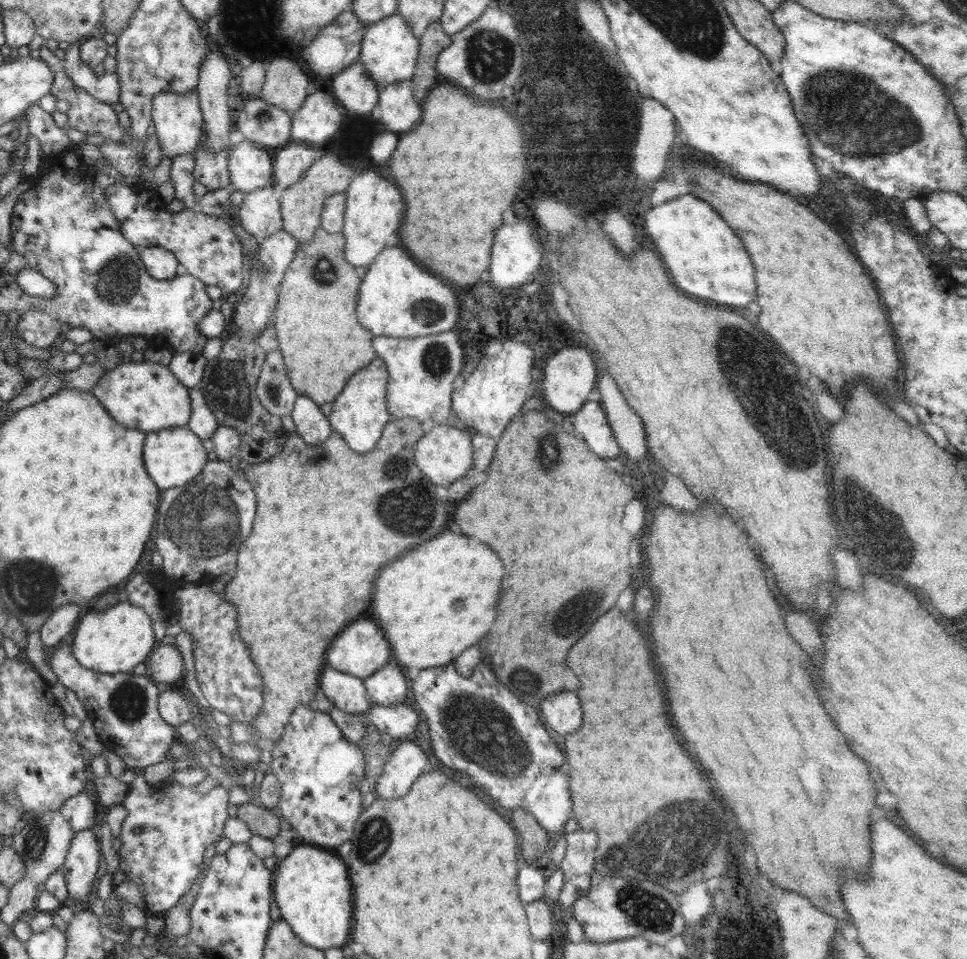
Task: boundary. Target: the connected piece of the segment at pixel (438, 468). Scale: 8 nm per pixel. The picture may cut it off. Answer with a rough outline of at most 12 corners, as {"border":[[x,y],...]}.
{"border":[[443,424],[418,439],[414,461],[450,486],[472,466],[468,433]]}

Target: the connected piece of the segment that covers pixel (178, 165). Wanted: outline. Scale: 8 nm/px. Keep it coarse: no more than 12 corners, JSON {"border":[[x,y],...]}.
{"border":[[193,154],[172,159],[174,196],[187,210],[196,206]]}

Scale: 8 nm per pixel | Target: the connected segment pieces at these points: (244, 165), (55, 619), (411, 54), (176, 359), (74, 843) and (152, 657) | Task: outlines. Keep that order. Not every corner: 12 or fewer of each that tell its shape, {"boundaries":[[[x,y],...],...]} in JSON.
{"boundaries":[[[248,140],[229,150],[230,187],[274,184],[273,157]],[[63,604],[39,630],[47,653],[83,614],[82,604]],[[395,13],[367,26],[358,61],[376,86],[413,78],[419,39]],[[178,352],[168,368],[188,389],[200,384],[202,352]],[[92,829],[75,832],[61,870],[70,904],[88,901],[100,866]],[[159,643],[146,658],[148,677],[161,687],[184,672],[178,647]]]}

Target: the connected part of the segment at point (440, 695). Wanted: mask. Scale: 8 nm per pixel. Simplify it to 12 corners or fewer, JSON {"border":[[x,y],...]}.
{"border":[[486,664],[420,669],[431,752],[563,834],[570,766]]}

